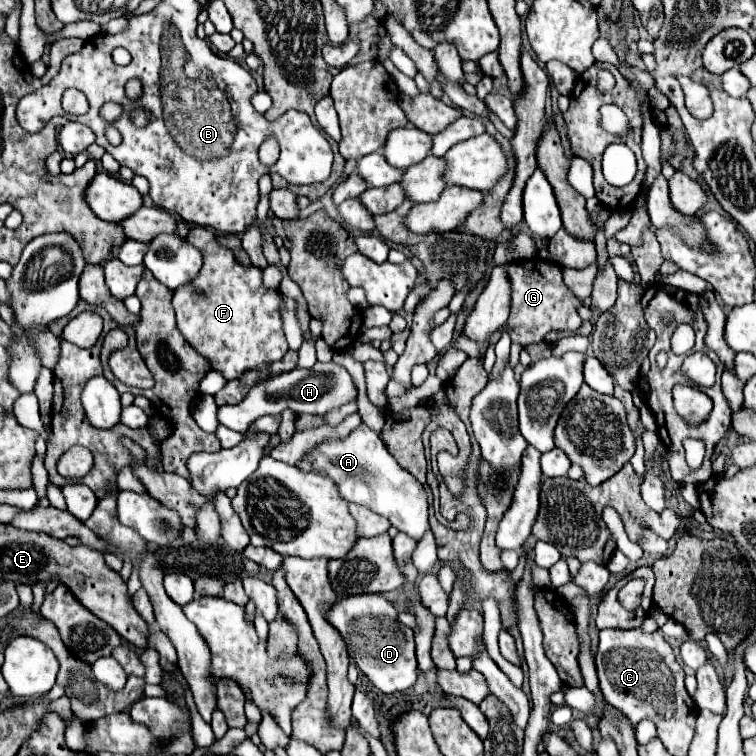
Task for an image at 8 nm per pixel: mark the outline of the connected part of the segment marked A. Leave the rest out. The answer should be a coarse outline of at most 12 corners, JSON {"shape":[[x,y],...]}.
{"shape":[[360,424],[308,454],[344,500],[420,540],[426,490]]}

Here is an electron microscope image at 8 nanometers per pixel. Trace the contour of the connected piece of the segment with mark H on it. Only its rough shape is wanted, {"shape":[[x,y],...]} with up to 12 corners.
{"shape":[[334,364],[294,368],[258,382],[218,420],[246,432],[262,416],[326,414],[356,400]]}

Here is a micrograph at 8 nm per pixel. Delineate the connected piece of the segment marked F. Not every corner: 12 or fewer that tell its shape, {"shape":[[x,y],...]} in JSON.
{"shape":[[210,228],[174,290],[178,330],[226,380],[288,352],[262,270]]}

